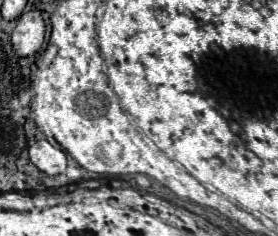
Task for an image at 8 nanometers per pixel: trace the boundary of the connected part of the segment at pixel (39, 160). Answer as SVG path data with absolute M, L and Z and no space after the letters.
M38 140L30 146L30 162L48 176L66 172L66 154L60 148L54 148L48 140Z

